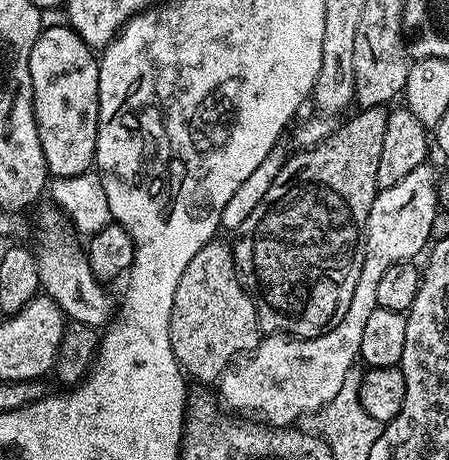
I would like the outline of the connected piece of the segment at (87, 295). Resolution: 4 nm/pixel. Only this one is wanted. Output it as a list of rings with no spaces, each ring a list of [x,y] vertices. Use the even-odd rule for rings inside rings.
[[[48,205],[48,208],[40,215],[40,227],[48,241],[41,251],[35,252],[36,269],[38,281],[40,282],[43,294],[48,295],[58,304],[60,310],[73,324],[83,324],[86,327],[100,329],[113,318],[114,303],[108,300],[104,292],[105,284],[99,279],[85,277],[80,279],[80,274],[85,274],[86,259],[83,254],[72,251],[72,247],[60,236],[60,223],[62,215],[55,206]]]

